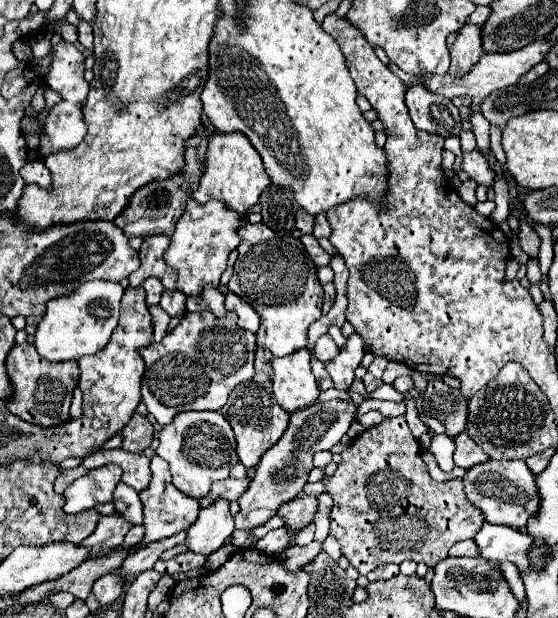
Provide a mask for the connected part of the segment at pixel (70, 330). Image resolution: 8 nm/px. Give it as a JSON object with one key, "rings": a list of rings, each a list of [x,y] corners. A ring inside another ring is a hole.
{"rings":[[[93,280],[81,284],[73,294],[59,296],[47,302],[47,312],[35,332],[37,352],[51,362],[79,360],[87,354],[97,354],[103,350],[117,328],[119,302],[123,296],[123,286],[105,280]]]}

